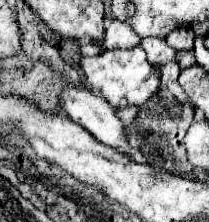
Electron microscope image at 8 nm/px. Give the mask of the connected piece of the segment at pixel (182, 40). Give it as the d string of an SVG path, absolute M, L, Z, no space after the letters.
M189 27L175 29L167 35L167 43L177 51L193 50L193 31Z

